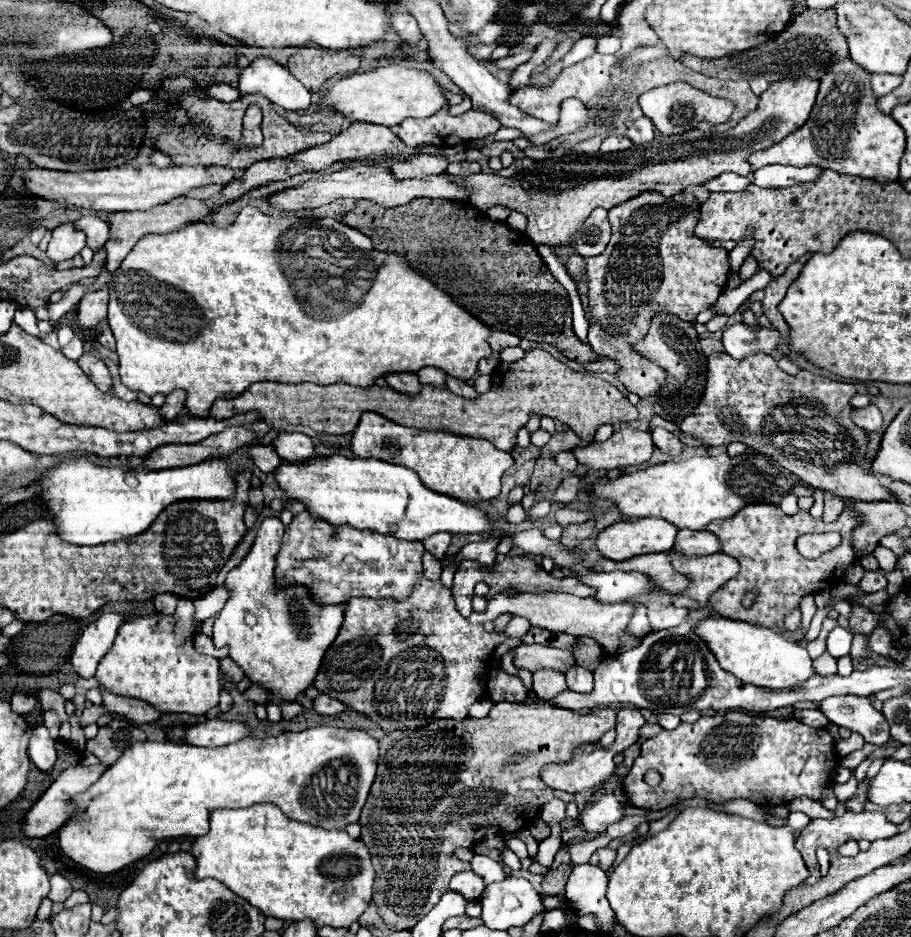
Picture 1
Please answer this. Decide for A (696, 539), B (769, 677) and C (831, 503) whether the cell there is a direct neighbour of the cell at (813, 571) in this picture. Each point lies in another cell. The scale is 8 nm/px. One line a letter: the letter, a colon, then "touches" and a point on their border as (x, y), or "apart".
A: touches (715, 536)
B: touches (750, 623)
C: touches (834, 520)

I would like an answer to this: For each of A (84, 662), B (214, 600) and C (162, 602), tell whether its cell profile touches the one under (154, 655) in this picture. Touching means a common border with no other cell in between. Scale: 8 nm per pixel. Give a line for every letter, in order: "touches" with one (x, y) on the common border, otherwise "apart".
A: touches (109, 649)
B: touches (193, 613)
C: touches (169, 614)

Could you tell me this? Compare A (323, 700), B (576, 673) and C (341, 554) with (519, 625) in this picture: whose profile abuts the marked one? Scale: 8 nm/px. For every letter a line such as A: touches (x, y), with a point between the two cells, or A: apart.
A: touches (336, 698)
B: apart
C: touches (385, 598)

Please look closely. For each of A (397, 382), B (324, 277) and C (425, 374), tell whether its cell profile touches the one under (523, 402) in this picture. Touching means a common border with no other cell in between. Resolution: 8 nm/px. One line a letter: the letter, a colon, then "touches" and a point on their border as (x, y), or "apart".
A: touches (404, 392)
B: touches (288, 383)
C: touches (433, 386)

